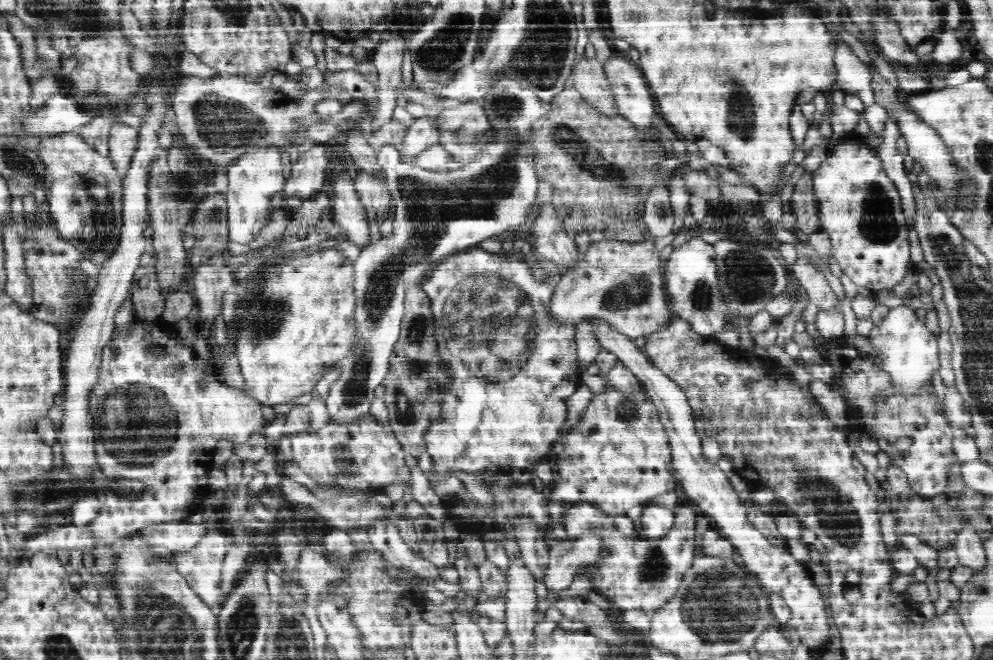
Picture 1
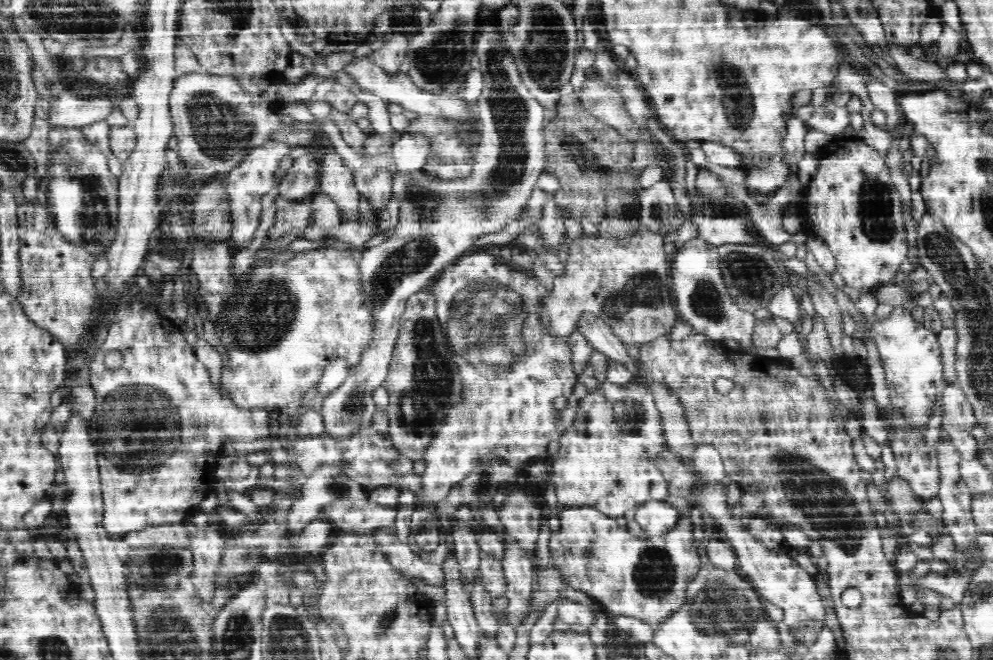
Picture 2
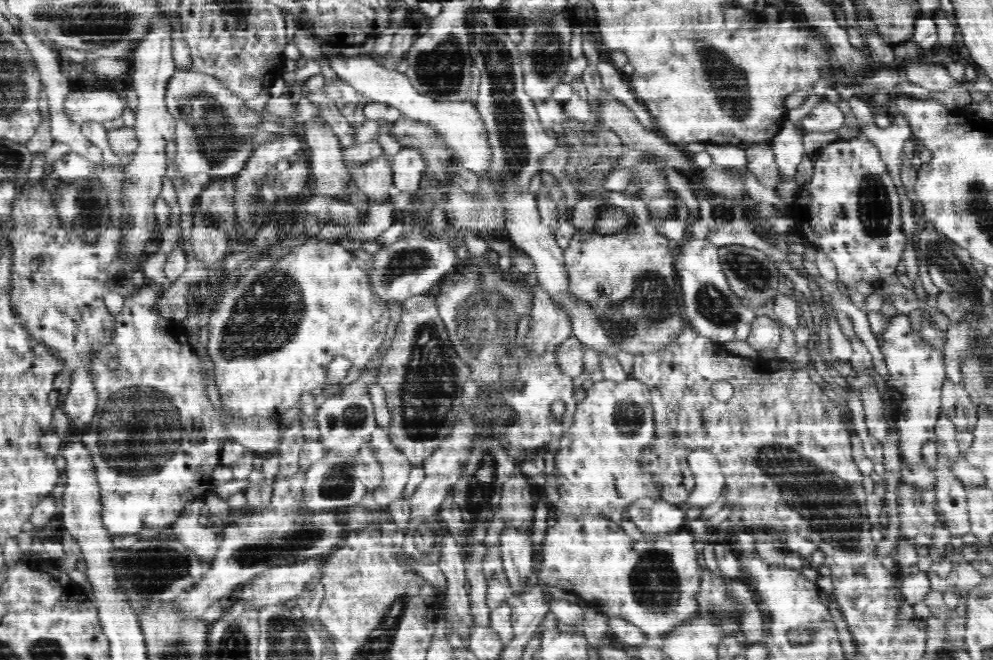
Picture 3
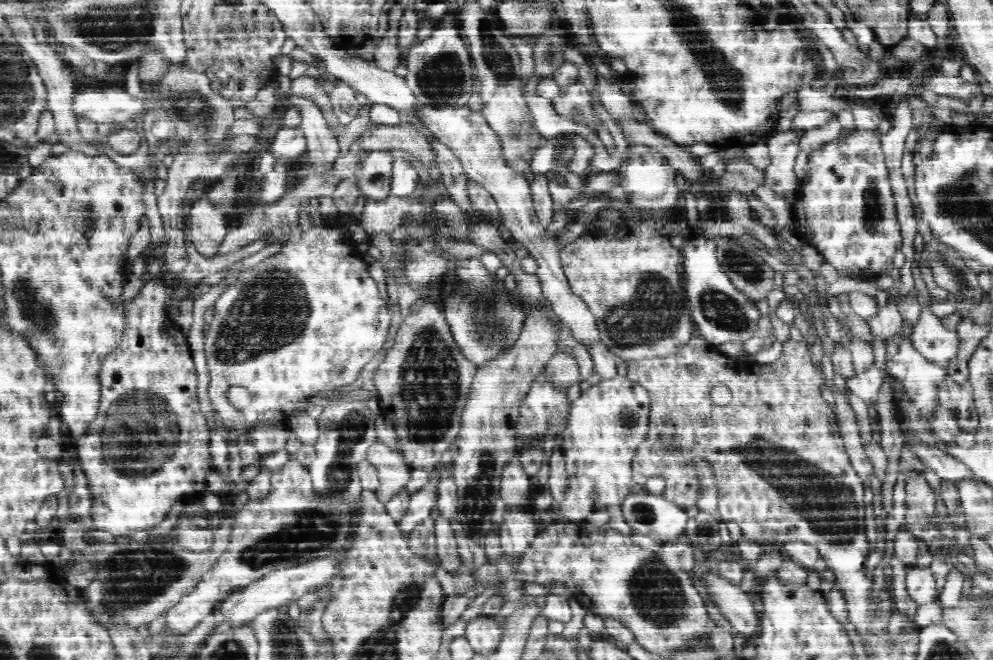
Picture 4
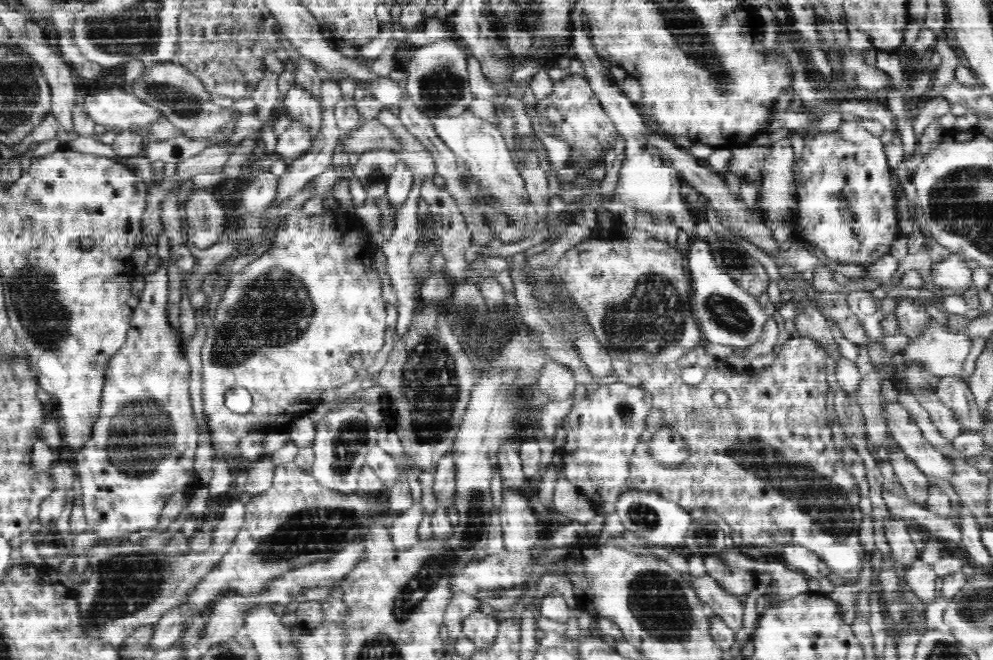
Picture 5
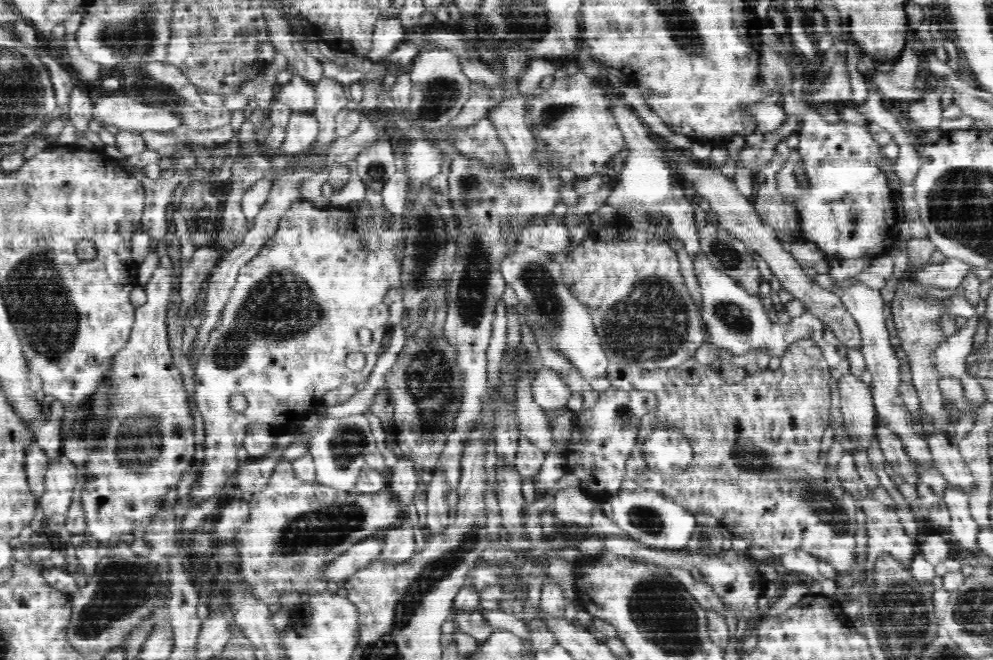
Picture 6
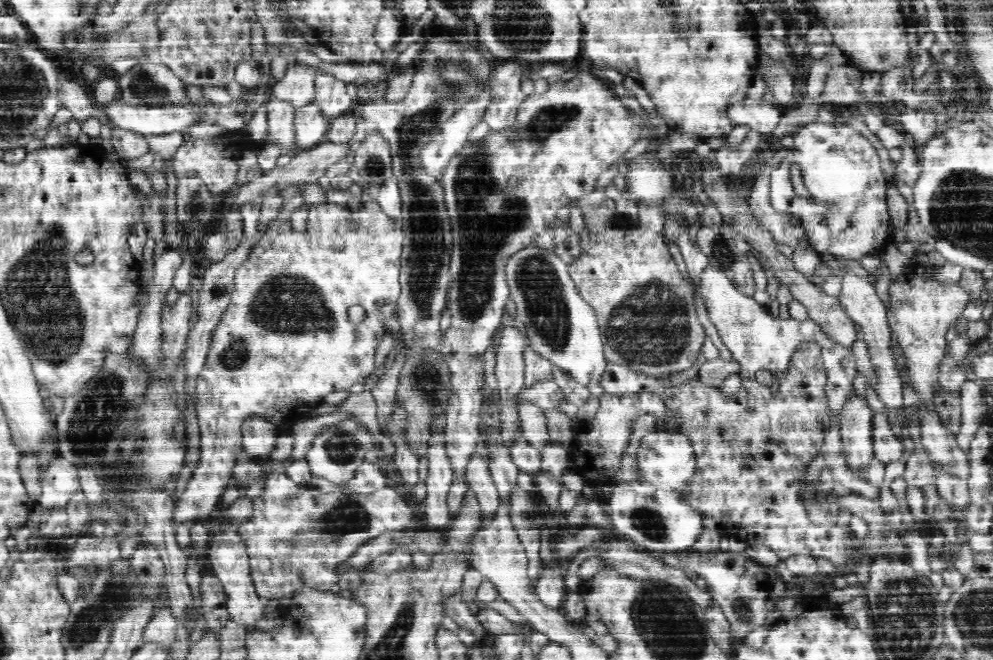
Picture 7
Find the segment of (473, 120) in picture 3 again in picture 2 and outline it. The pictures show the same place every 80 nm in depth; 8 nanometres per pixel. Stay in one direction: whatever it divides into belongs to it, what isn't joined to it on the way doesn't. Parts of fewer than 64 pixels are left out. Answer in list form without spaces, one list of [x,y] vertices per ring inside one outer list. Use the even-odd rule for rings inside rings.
[[[362,57],[361,59],[355,59],[350,66],[347,66],[346,72],[352,74],[352,77],[358,81],[358,84],[362,85],[366,90],[370,90],[374,94],[380,96],[384,101],[397,102],[401,104],[405,109],[415,111],[420,115],[426,114],[446,114],[446,115],[466,115],[466,102],[456,98],[456,96],[450,96],[445,92],[434,93],[429,90],[424,90],[419,86],[412,83],[412,80],[408,75],[401,73],[396,78],[387,76],[379,66],[369,57]]]

